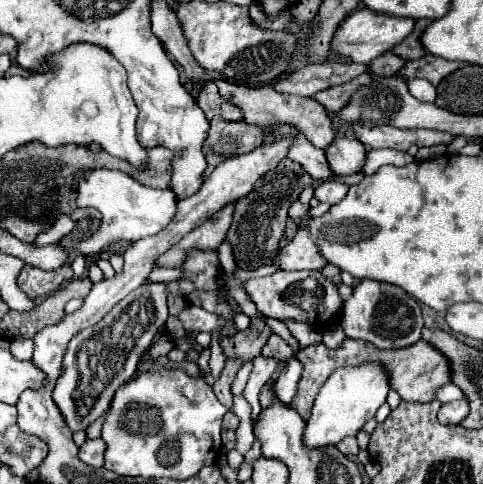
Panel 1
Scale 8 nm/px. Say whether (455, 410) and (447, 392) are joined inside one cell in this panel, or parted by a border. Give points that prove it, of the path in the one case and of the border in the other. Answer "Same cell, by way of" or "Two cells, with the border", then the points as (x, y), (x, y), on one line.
Two cells, with the border (441, 404), (449, 403), (450, 401), (464, 400), (465, 398)

